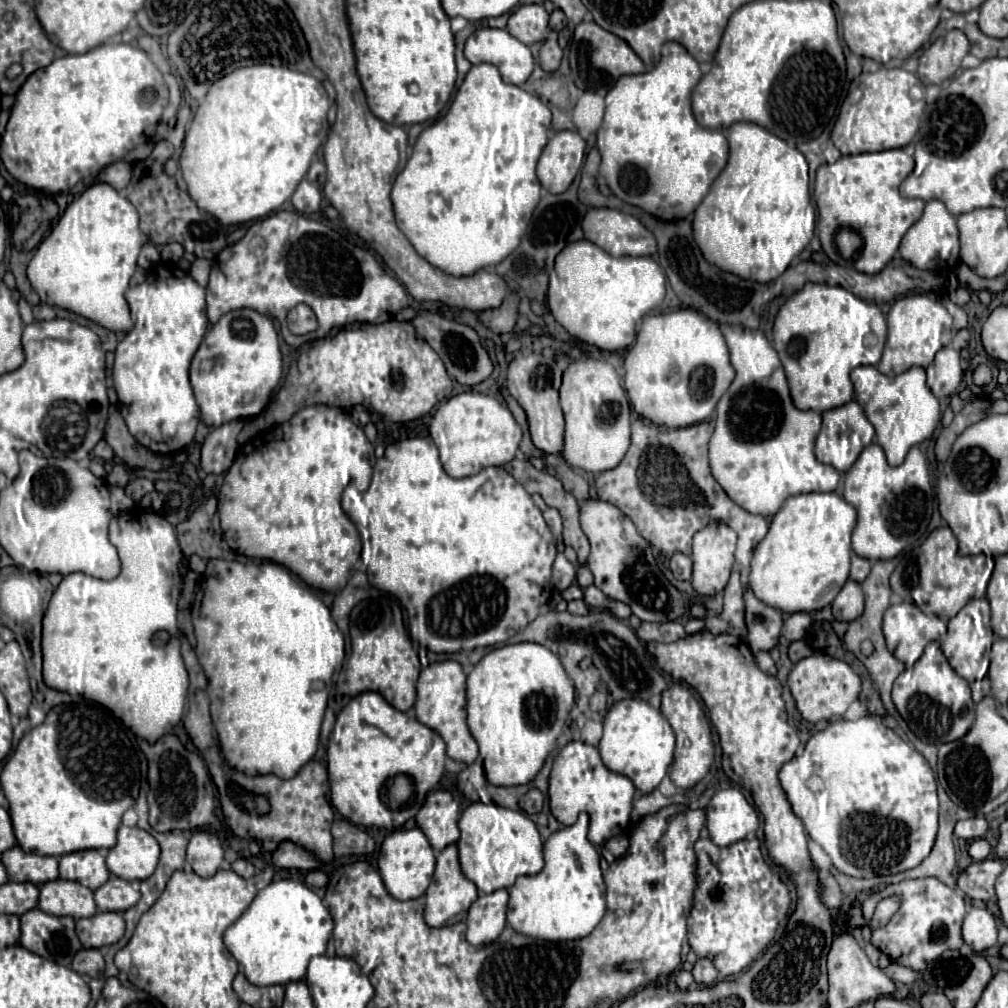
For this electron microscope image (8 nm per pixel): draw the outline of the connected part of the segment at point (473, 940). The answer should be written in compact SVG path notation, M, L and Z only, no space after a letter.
M498 889L490 895L480 895L466 919L466 939L470 945L486 945L494 943L506 927L506 905L508 905L508 891Z

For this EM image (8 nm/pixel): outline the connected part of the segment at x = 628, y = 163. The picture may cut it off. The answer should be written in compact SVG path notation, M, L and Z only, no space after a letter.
M668 41L662 47L662 59L652 71L640 75L622 75L622 79L618 79L618 83L606 95L606 113L596 141L602 155L600 175L606 179L616 197L660 219L670 221L694 213L702 197L708 193L712 181L728 161L728 141L722 131L700 127L692 115L690 93L700 77L702 73L696 59L680 43Z

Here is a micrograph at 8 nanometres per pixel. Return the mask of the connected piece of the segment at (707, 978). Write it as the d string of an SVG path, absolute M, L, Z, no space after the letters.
M698 959L692 969L694 981L700 985L712 985L718 979L718 971L710 959Z

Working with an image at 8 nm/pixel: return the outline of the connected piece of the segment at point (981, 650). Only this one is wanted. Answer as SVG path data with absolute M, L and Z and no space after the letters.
M986 598L972 599L966 607L960 609L956 617L948 623L948 643L952 643L952 657L948 663L958 675L968 683L982 680L988 672L990 660L987 654L993 644L993 632L990 628L990 605Z

